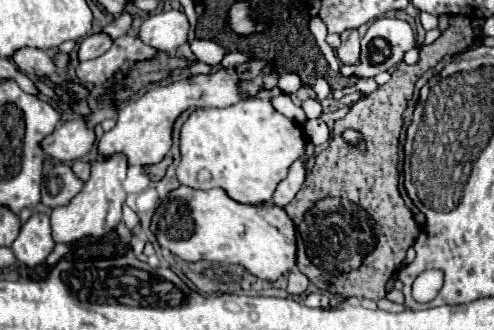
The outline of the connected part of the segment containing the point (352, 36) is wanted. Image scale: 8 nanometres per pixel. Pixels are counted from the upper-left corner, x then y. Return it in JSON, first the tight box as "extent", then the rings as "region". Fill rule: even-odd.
{"extent":[336,29,360,65],"region":[[[346,29],[344,33],[340,33],[342,45],[338,47],[336,55],[342,63],[346,65],[354,65],[360,59],[360,35],[356,29]]]}

